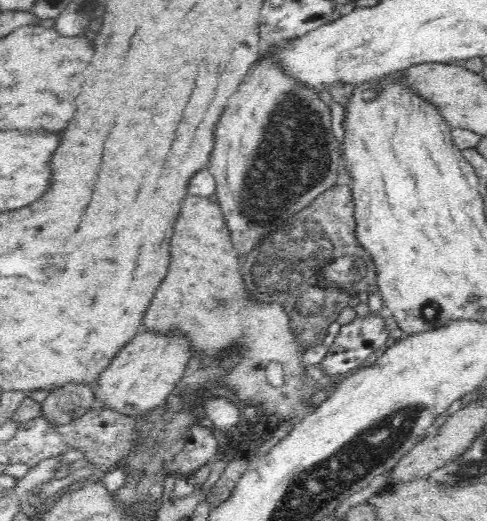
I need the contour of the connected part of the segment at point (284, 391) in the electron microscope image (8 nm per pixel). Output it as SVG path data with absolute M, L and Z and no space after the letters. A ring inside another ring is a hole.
M203 196L185 197L175 223L175 233L171 237L169 275L161 281L152 297L140 329L161 334L172 334L179 330L189 338L191 355L211 356L223 369L231 369L224 382L224 394L242 407L261 404L267 415L297 425L301 419L315 413L318 405L312 403L312 398L327 381L310 382L306 379L305 367L300 362L306 348L296 341L290 316L285 315L281 304L263 305L247 299L239 269L241 263L243 259L238 257L232 244L221 206ZM219 301L225 305L219 307ZM235 345L245 347L245 357L241 363L244 351L235 349ZM271 361L281 363L284 371L286 382L279 387L273 387L267 379L267 365Z

